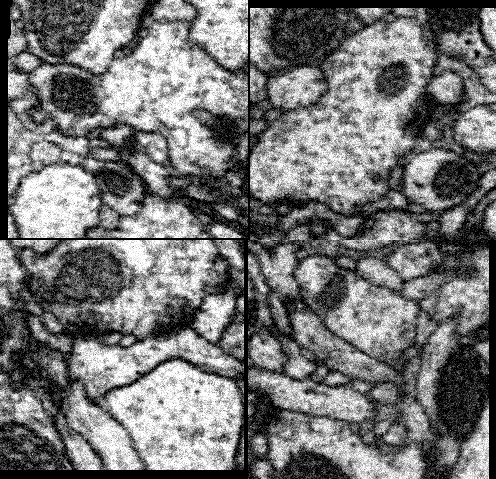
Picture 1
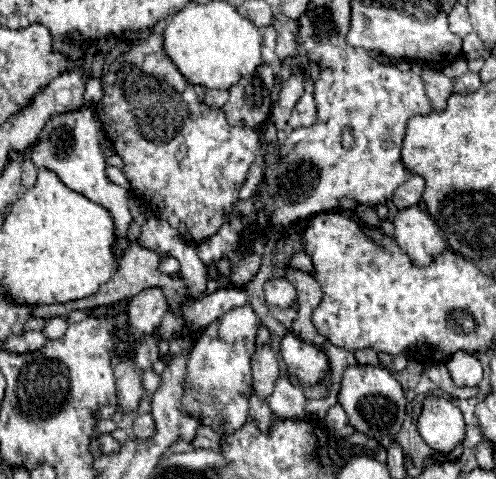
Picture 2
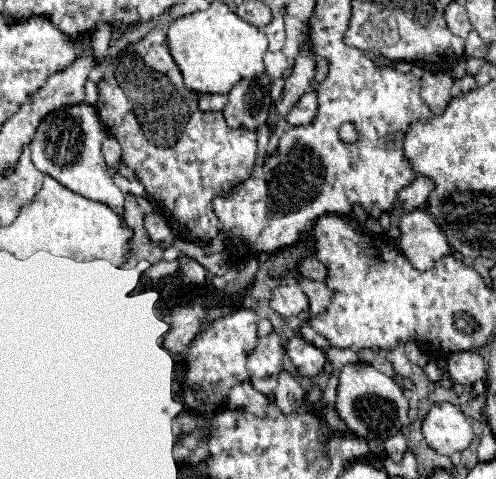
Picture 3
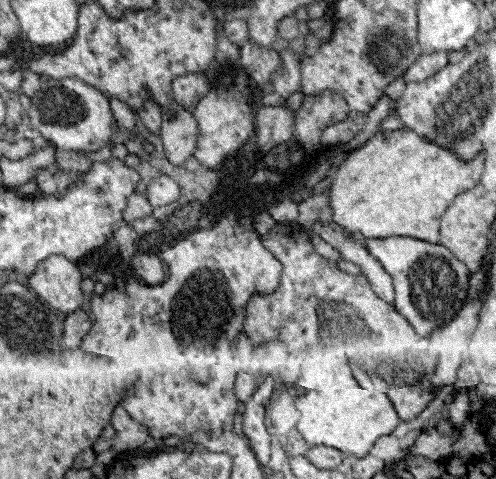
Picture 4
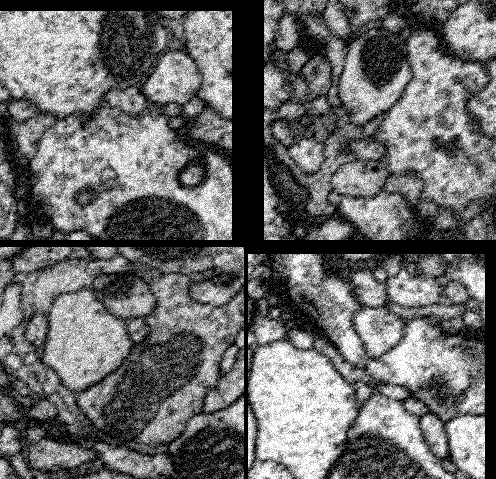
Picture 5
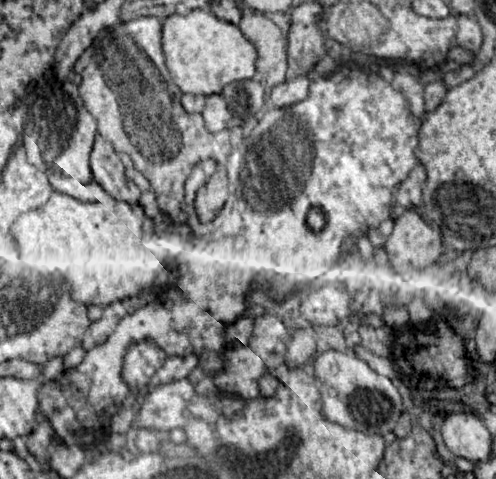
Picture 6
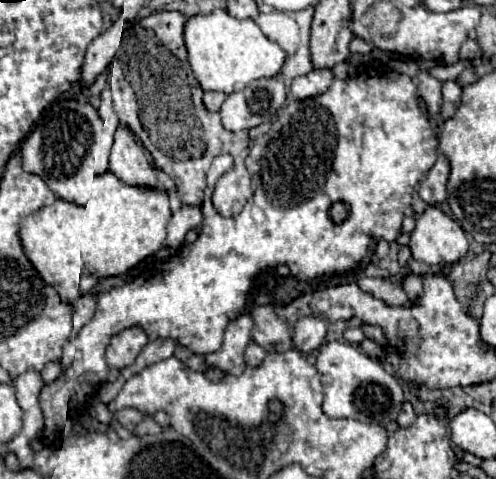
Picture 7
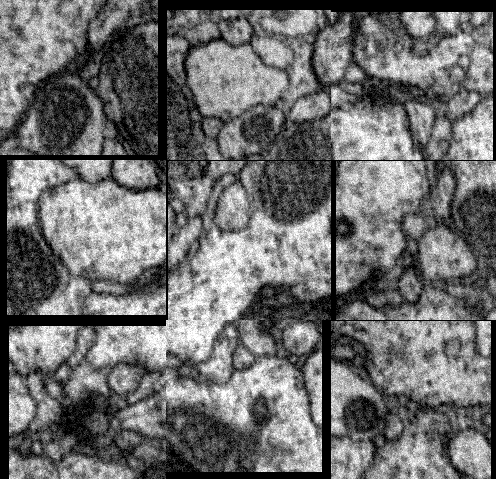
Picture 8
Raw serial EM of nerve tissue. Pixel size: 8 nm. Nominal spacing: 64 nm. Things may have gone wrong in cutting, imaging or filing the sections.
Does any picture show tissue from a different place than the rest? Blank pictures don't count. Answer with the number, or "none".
none

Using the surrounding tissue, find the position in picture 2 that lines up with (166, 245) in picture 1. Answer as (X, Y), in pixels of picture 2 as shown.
(209, 171)

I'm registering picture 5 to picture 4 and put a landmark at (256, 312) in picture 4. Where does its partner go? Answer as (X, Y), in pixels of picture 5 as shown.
(175, 281)

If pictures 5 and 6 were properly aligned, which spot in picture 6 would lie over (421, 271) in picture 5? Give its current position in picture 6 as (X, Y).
(181, 414)

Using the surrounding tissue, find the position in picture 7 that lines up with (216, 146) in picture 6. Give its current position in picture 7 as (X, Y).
(236, 140)

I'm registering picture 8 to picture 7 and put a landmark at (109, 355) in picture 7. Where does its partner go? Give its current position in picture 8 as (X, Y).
(114, 376)

